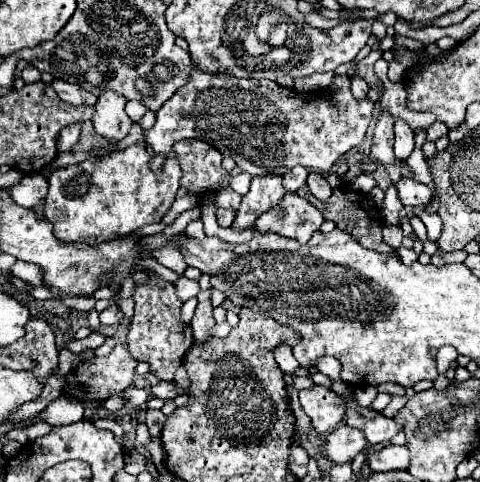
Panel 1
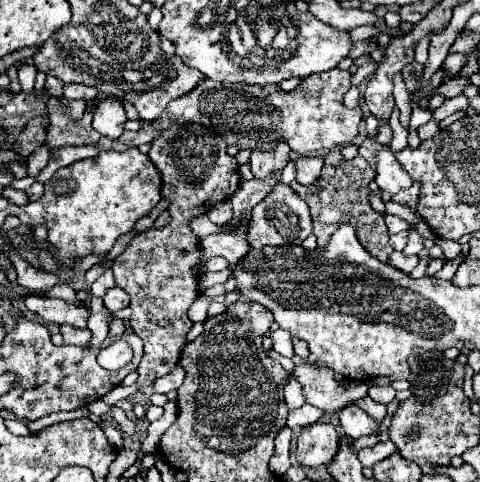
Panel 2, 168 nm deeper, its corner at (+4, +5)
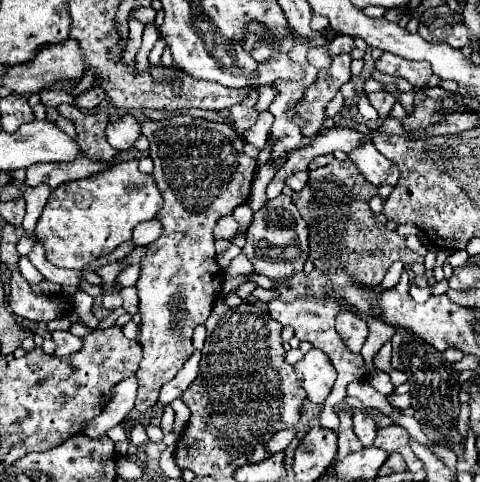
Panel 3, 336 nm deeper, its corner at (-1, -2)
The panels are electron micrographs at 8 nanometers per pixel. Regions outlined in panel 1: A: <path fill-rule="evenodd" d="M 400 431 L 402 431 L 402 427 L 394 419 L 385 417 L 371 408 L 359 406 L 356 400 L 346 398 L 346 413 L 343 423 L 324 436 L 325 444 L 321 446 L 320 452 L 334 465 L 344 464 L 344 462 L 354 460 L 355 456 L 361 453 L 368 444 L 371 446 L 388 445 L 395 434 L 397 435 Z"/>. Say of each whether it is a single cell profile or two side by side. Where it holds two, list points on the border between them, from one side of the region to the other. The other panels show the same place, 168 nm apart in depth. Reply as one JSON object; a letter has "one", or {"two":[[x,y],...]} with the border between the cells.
{"A":{"two":[[343,422],[352,428],[356,428],[368,443]]}}

